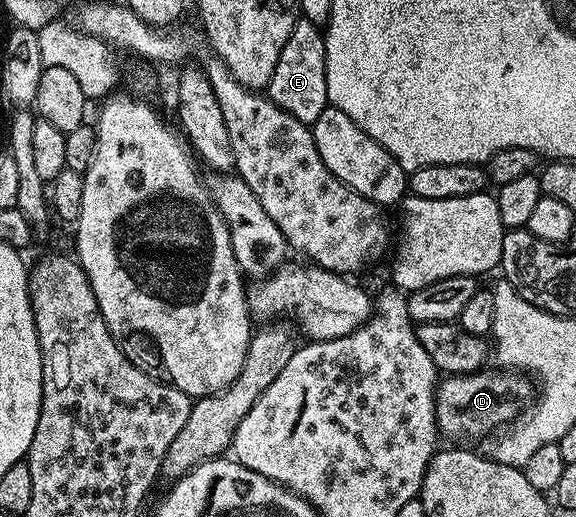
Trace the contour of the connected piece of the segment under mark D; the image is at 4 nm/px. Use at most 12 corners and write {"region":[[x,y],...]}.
{"region":[[521,373],[442,378],[437,430],[492,436],[534,395]]}

